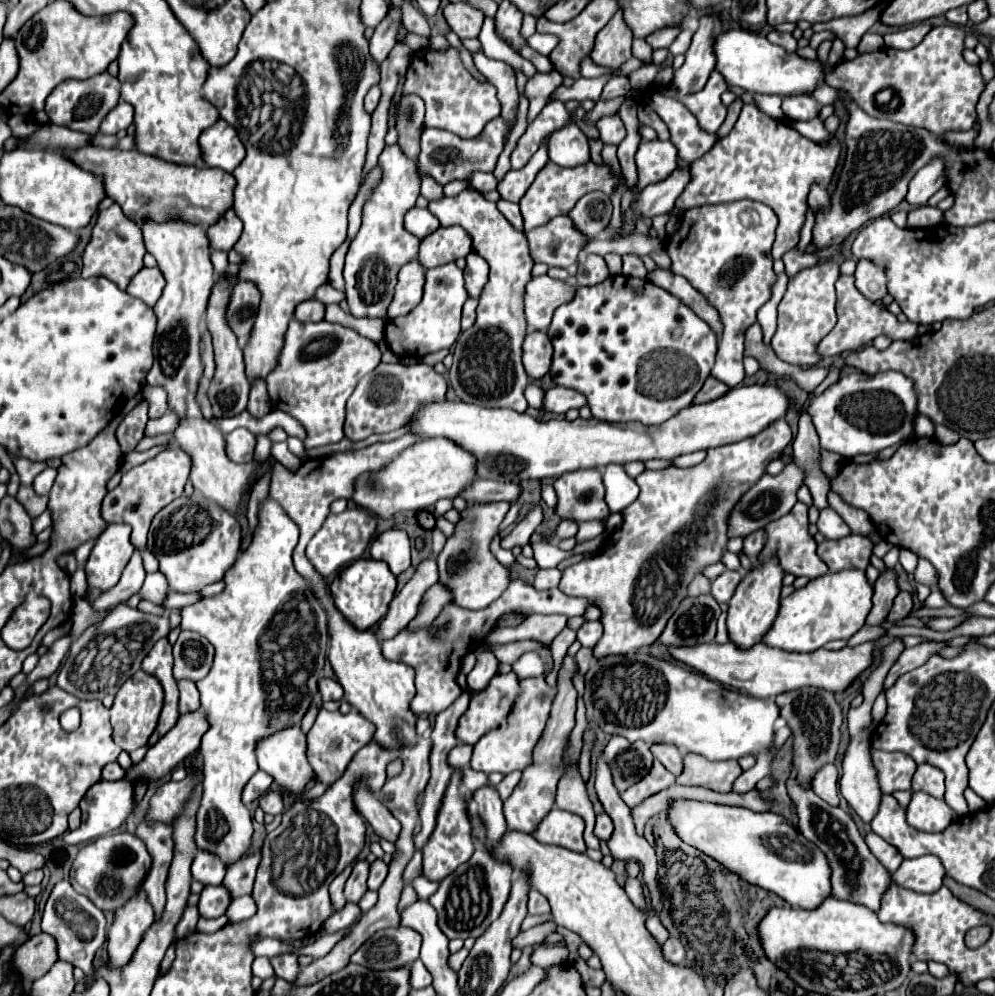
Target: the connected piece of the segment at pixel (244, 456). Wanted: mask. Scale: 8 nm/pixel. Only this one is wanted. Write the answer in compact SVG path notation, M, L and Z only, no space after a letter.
M244 428L234 430L226 436L226 454L232 462L238 462L238 464L252 462L254 444L256 444L256 438L252 432L248 432Z

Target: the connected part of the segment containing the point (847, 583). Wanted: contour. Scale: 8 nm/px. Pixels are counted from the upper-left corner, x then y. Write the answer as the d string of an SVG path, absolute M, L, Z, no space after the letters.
M854 568L818 576L780 602L778 618L764 636L764 644L788 652L814 652L830 640L848 640L864 626L872 610L872 594L872 584L862 570Z

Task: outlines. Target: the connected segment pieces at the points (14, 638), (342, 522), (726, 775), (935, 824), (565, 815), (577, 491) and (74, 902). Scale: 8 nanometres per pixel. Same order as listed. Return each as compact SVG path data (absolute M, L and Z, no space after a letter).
M30 596L16 612L10 616L8 624L2 630L2 640L8 648L22 650L28 648L40 626L50 614L50 604L42 596Z
M354 506L354 508L348 508L340 514L328 514L322 528L310 540L310 544L306 548L306 554L308 554L308 560L312 562L312 566L324 578L328 578L334 572L338 572L340 568L344 568L348 564L356 562L358 558L362 558L362 554L366 552L370 542L376 538L376 534L378 534L378 518L372 512L366 512L360 506Z
M686 754L684 770L676 782L688 786L706 786L716 792L730 792L732 782L740 772L742 770L736 760L712 762L700 754Z
M912 792L912 800L906 810L908 824L922 832L942 832L956 820L956 814L940 798L930 796L928 792Z
M552 808L550 814L536 826L532 836L542 844L554 844L574 852L586 852L582 832L584 832L584 820L580 816Z
M576 470L566 472L554 482L558 502L554 512L562 520L606 522L610 510L604 502L604 484L598 470Z
M62 880L52 888L42 914L42 932L50 934L56 940L60 960L74 964L84 974L92 976L94 956L98 948L102 948L102 944L106 942L106 918L86 896L74 892L70 882Z

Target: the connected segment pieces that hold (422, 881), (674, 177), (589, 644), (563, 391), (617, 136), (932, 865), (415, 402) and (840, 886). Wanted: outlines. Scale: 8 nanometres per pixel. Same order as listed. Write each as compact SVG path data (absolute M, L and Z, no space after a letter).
M420 876L420 878L416 878L414 888L416 888L416 892L418 892L420 900L428 900L428 898L432 896L432 892L436 892L438 884L436 884L436 882L432 882L432 880L428 880L428 878L424 878L424 876Z
M676 168L668 178L652 186L646 186L636 200L638 212L642 212L648 218L666 214L668 210L674 208L676 198L684 192L688 182L690 182L690 168Z
M584 622L576 634L578 634L576 640L578 640L584 648L594 648L594 644L596 644L596 642L600 640L600 636L602 636L602 624L600 624L600 622Z
M554 386L546 390L544 406L548 412L554 414L566 414L570 408L582 408L586 404L586 396L564 386Z
M618 114L602 118L596 126L600 128L600 140L602 140L604 144L614 144L614 146L618 146L618 144L626 138L626 128L624 128L624 122L620 120Z
M920 856L904 860L902 866L892 874L892 878L900 886L916 892L936 892L938 888L942 888L944 874L946 870L936 856Z
M400 362L396 364L378 364L376 370L372 370L368 376L362 378L362 382L356 386L352 396L346 404L346 424L344 434L352 442L360 442L368 438L370 434L380 432L392 432L408 424L414 414L430 402L444 402L446 400L448 384L444 376L436 374L432 366L416 362L410 366L404 366Z
M788 778L786 790L796 806L800 832L808 840L812 840L816 846L820 846L832 864L832 896L836 896L840 900L852 900L858 904L864 904L870 910L878 912L880 898L890 884L890 872L870 852L870 848L866 846L864 838L860 836L852 816L846 814L840 806L830 806L828 802L818 798L812 788L802 786L798 780Z

